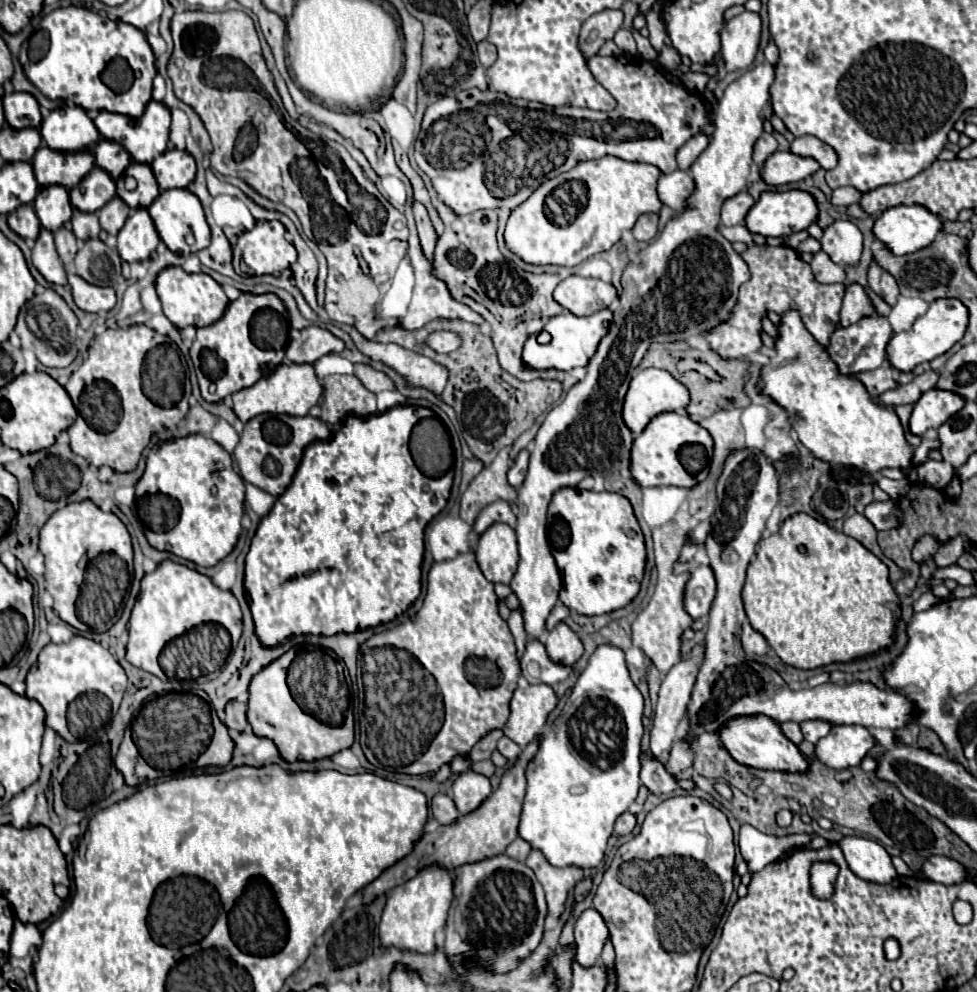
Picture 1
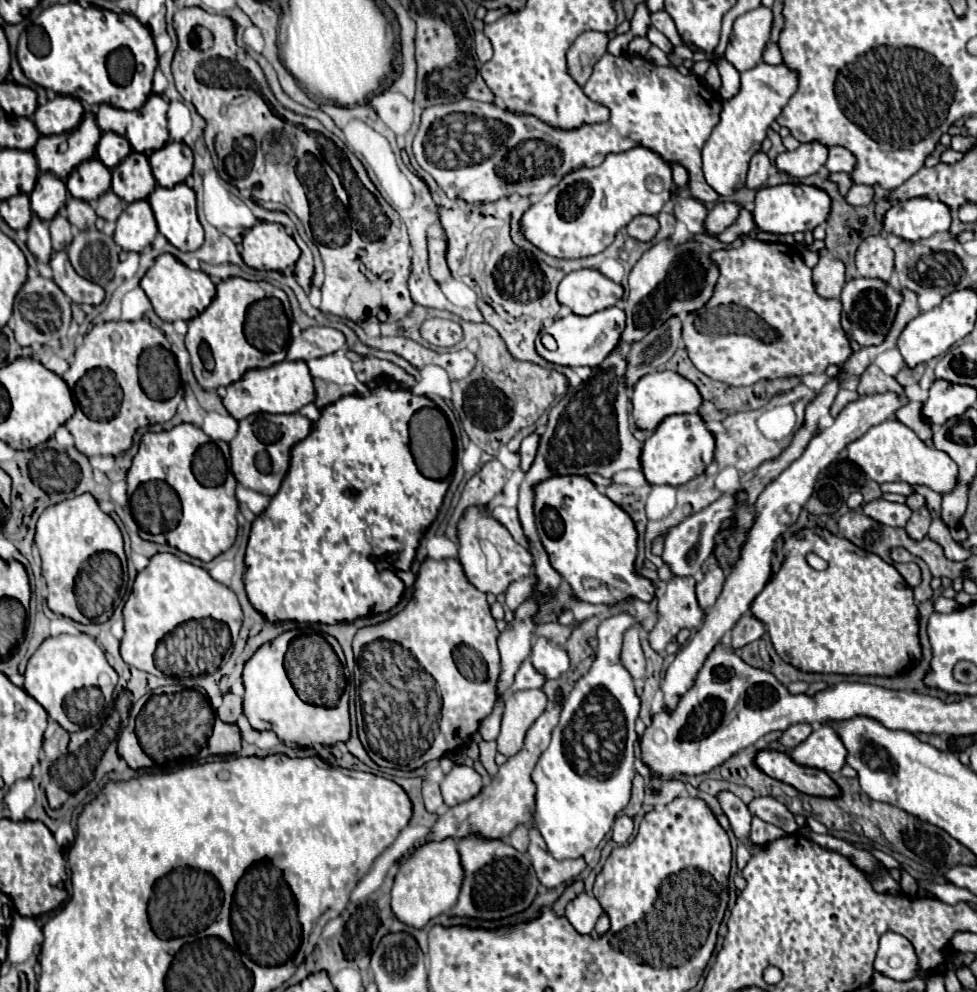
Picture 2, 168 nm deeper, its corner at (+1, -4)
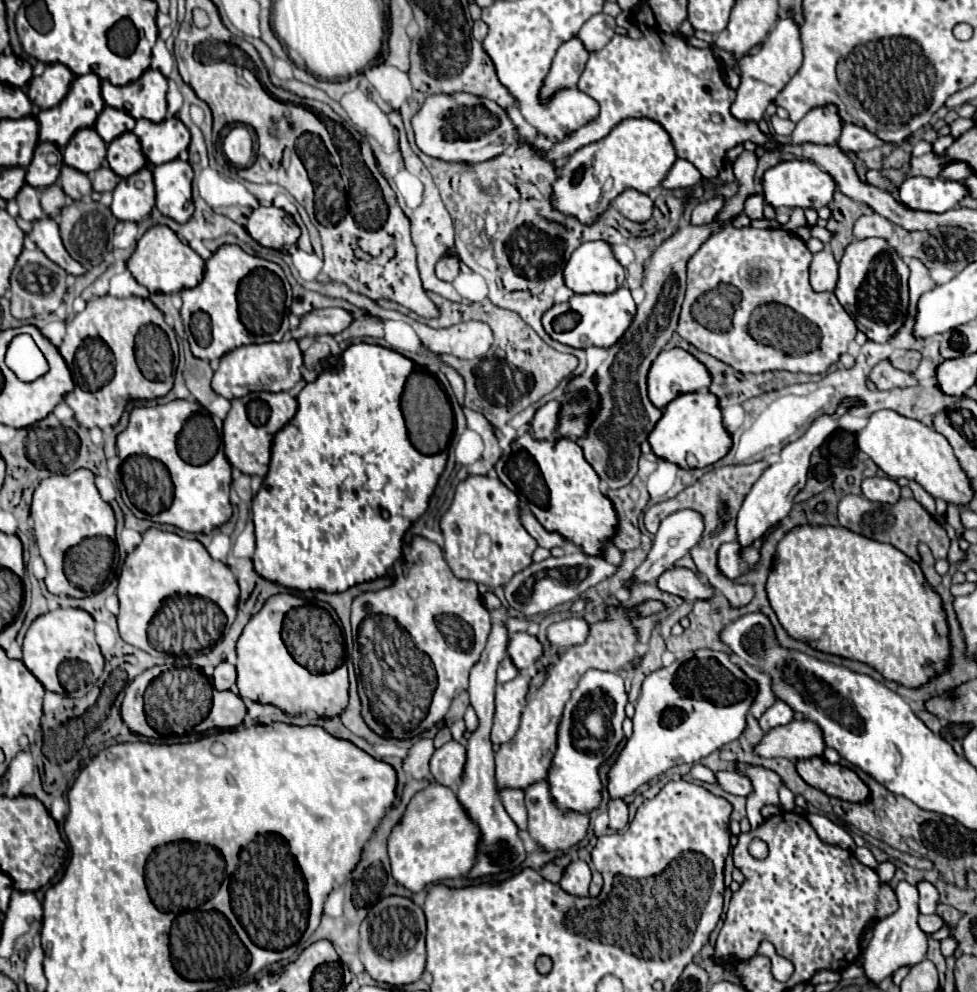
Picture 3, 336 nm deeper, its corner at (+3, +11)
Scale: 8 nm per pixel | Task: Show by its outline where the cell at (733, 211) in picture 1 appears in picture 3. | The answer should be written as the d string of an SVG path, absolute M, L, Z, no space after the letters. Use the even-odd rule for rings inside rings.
M710 198L706 202L700 202L694 210L692 210L692 224L694 226L702 226L702 224L710 224L714 220L714 216L720 212L722 208L722 198Z

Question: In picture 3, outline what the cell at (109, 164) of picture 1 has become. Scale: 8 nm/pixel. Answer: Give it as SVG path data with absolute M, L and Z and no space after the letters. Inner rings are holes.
M106 106L100 112L94 128L104 142L112 142L116 136L120 136L128 130L134 130L134 124L136 124L136 120L132 116L126 116L126 112L118 112L116 108Z

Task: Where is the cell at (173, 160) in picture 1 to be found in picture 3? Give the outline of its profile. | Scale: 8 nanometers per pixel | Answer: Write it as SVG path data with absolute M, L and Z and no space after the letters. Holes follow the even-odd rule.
M164 118L162 122L150 126L150 130L140 138L140 144L150 164L158 166L176 160L178 154L188 148L190 132L180 118Z

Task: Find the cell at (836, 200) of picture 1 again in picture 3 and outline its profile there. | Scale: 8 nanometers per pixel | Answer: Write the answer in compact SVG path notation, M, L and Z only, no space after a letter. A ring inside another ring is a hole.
M870 170L868 174L866 174L866 182L870 182L872 186L876 186L876 188L882 188L882 190L888 190L890 194L896 194L896 186L888 180L888 178L884 178L878 170Z

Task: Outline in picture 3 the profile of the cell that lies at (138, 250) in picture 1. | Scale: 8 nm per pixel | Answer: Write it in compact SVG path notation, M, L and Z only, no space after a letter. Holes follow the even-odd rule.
M144 166L140 172L134 172L128 178L122 178L112 194L114 200L110 204L110 210L118 220L138 222L148 216L156 202L150 166Z

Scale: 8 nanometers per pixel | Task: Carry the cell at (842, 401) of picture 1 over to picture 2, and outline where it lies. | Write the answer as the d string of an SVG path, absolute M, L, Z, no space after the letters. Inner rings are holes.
M888 419L870 427L860 439L852 441L846 447L846 453L848 459L856 463L876 483L886 483L886 481L904 481L910 485L918 483L934 489L940 495L952 491L956 485L956 477L958 477L956 463L944 451L926 447L912 429L908 429L904 423L896 419Z

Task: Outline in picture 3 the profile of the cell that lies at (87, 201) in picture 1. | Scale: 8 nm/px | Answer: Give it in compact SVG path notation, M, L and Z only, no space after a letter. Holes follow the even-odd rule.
M82 128L64 146L62 156L68 166L88 174L102 166L106 158L106 144L102 144L102 138L94 132L94 128Z

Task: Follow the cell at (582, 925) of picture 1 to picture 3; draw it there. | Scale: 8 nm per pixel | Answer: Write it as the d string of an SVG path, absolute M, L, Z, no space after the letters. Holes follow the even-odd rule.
M572 860L566 866L566 872L560 880L562 890L566 890L568 894L576 894L576 896L588 896L588 884L590 884L590 868L584 860Z

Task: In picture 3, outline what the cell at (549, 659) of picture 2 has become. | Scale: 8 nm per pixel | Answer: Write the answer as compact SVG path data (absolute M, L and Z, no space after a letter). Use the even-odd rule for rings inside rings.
M526 632L510 634L508 656L512 658L512 664L518 668L518 672L532 670L540 654L542 654L542 644L536 640L536 636L530 636Z

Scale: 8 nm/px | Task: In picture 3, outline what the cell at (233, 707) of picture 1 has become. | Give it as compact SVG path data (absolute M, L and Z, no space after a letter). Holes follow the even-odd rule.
M220 662L214 668L214 688L216 690L230 690L236 682L236 668L230 662Z

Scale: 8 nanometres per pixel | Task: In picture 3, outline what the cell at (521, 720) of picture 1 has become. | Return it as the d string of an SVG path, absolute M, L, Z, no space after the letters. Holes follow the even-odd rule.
M518 676L506 684L498 684L496 712L490 732L492 744L504 744L512 740L512 736L516 734L522 708L526 706L528 684L530 684L530 676Z

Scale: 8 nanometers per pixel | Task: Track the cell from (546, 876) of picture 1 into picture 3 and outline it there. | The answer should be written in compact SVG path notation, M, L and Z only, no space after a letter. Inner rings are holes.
M546 780L530 784L530 788L526 788L524 794L528 810L528 832L536 840L536 844L540 844L546 850L566 850L586 836L588 816L580 812L558 812L554 800L550 800L550 784L546 784Z

